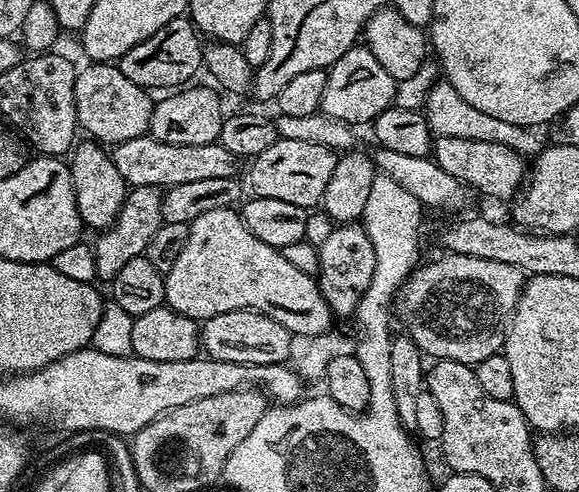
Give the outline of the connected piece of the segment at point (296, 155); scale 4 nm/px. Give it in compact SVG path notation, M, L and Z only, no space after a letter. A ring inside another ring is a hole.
M278 137L249 163L253 197L285 200L288 204L300 204L307 208L317 207L324 196L324 188L328 188L328 179L338 160L339 155L322 144Z

